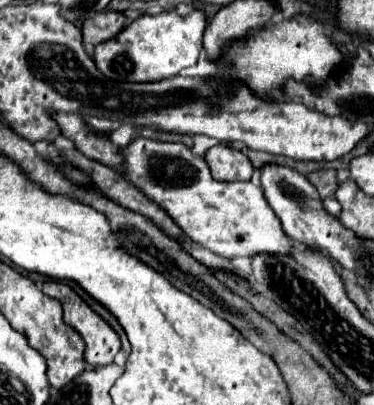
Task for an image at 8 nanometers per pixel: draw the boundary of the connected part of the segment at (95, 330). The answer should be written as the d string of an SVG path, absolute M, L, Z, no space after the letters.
M48 280L48 282L42 284L42 292L48 294L48 296L52 296L52 298L58 298L58 300L62 302L66 324L70 324L70 326L82 336L82 340L84 340L84 344L86 344L86 350L84 350L86 362L88 362L90 366L110 364L110 362L114 360L118 348L120 348L120 338L118 338L118 334L114 332L114 328L112 328L100 314L96 314L68 284L58 282L58 280Z

